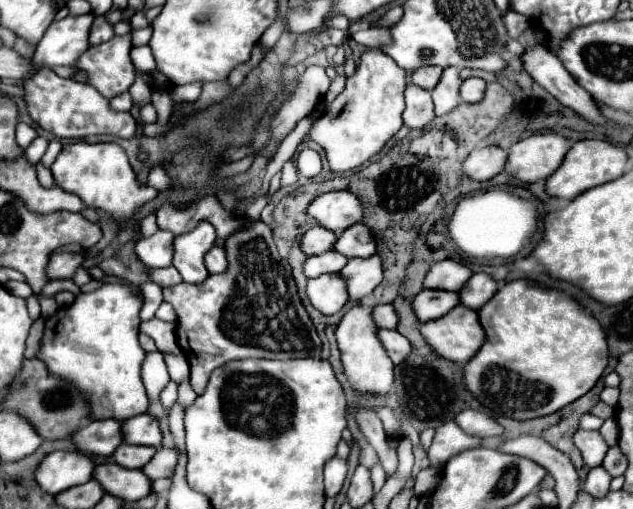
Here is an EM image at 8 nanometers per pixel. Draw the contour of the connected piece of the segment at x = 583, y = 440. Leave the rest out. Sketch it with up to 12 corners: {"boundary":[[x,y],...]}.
{"boundary":[[597,430],[573,432],[589,468],[599,466],[609,450]]}

